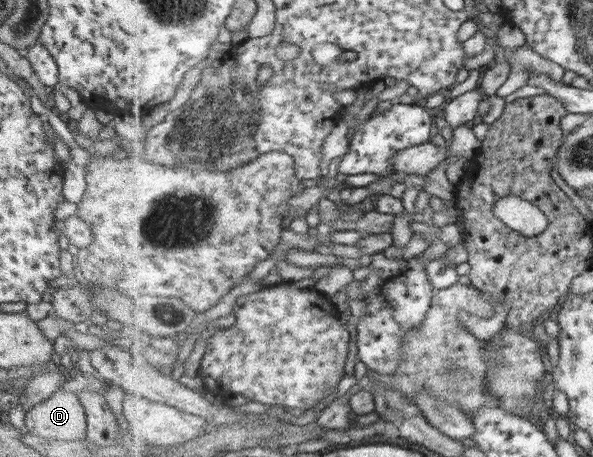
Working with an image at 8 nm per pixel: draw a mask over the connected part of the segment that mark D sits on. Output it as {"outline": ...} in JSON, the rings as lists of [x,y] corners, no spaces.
{"outline":[[[58,388],[46,400],[25,412],[29,434],[48,440],[74,441],[85,438],[85,414],[76,394]]]}

